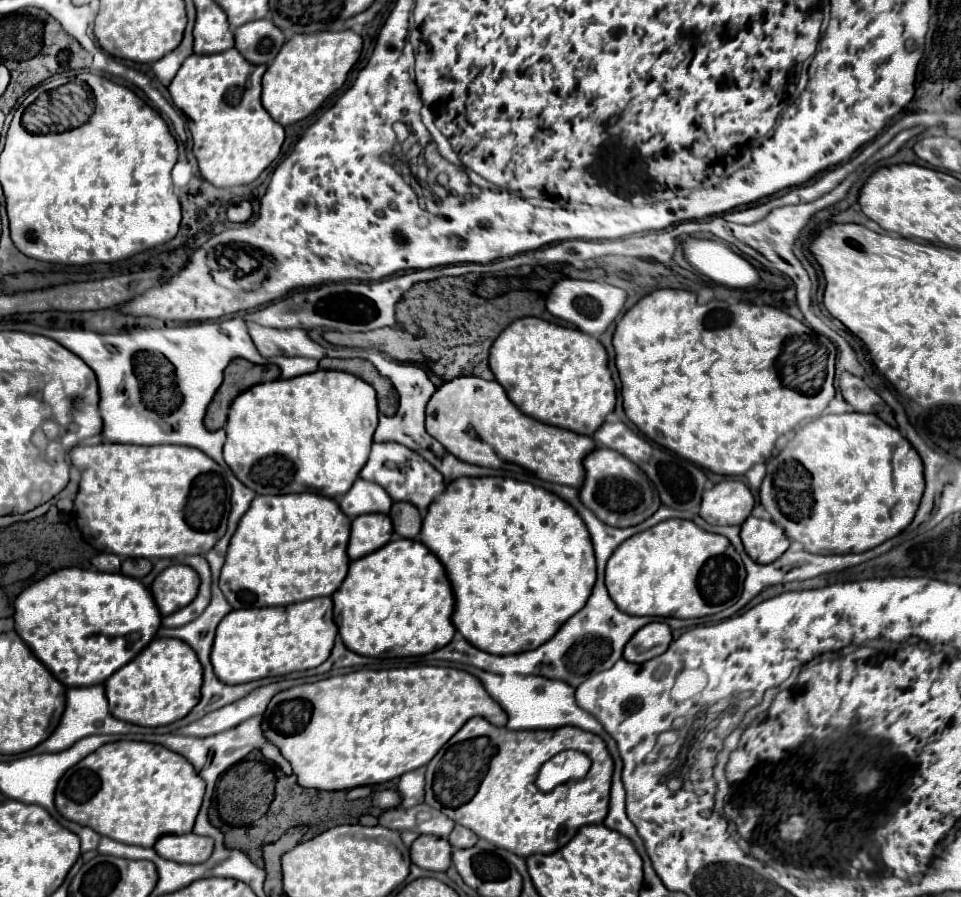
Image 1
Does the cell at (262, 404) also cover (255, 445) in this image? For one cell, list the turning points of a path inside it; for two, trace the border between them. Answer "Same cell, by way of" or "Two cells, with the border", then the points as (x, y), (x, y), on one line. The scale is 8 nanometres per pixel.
Same cell, by way of (252, 423)

